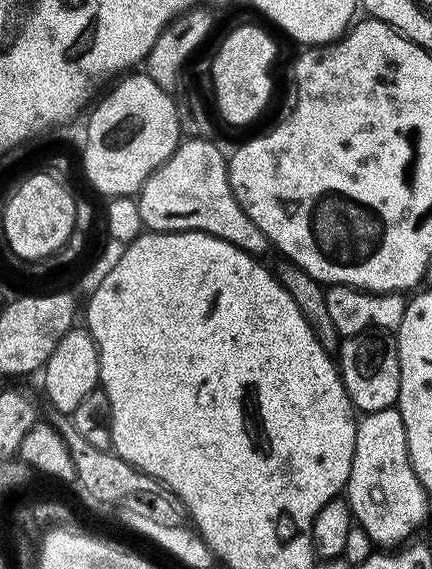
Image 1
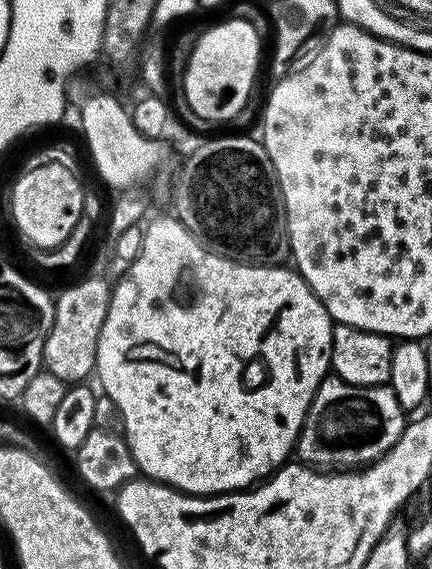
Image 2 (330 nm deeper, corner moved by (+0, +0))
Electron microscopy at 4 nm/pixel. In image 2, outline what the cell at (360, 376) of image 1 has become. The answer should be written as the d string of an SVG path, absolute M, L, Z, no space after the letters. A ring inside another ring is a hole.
M329 375L314 394L296 440L295 455L299 463L319 470L351 470L373 464L399 441L406 425L404 416L406 410L389 385L354 386Z

